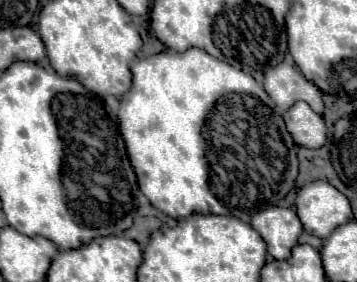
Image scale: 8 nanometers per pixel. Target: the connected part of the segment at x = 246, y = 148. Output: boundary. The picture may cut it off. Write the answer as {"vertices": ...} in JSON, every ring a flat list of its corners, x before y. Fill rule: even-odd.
{"vertices":[[190,48,182,54,160,52,148,58,138,58,130,64,130,70,132,88,122,96,118,110,120,132,126,142,130,162,134,164,132,168,138,176,138,186,154,208,172,218,186,218,194,212,200,212,230,214,250,222,250,216,256,214,256,210,274,206,274,202,282,200,294,188,294,180,298,176,298,146,288,134,284,120,272,110,270,96,250,74,216,60,200,48]]}

